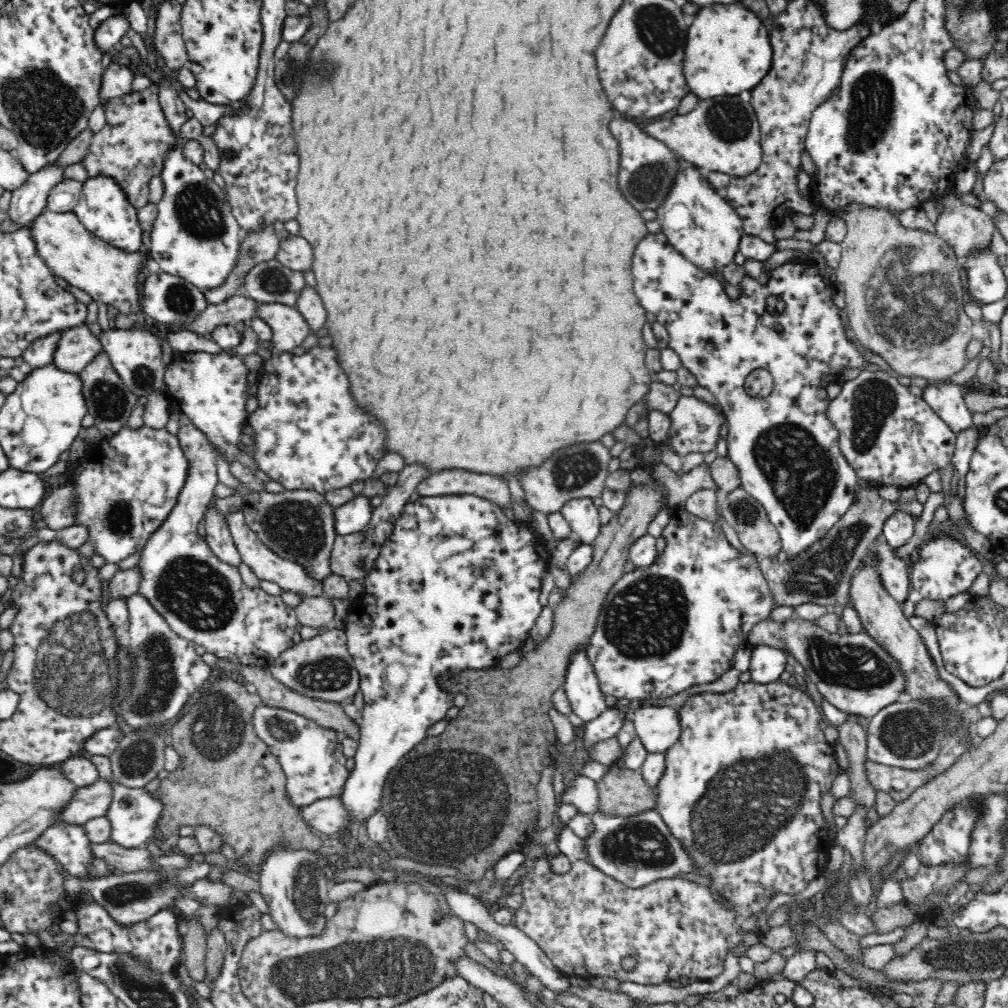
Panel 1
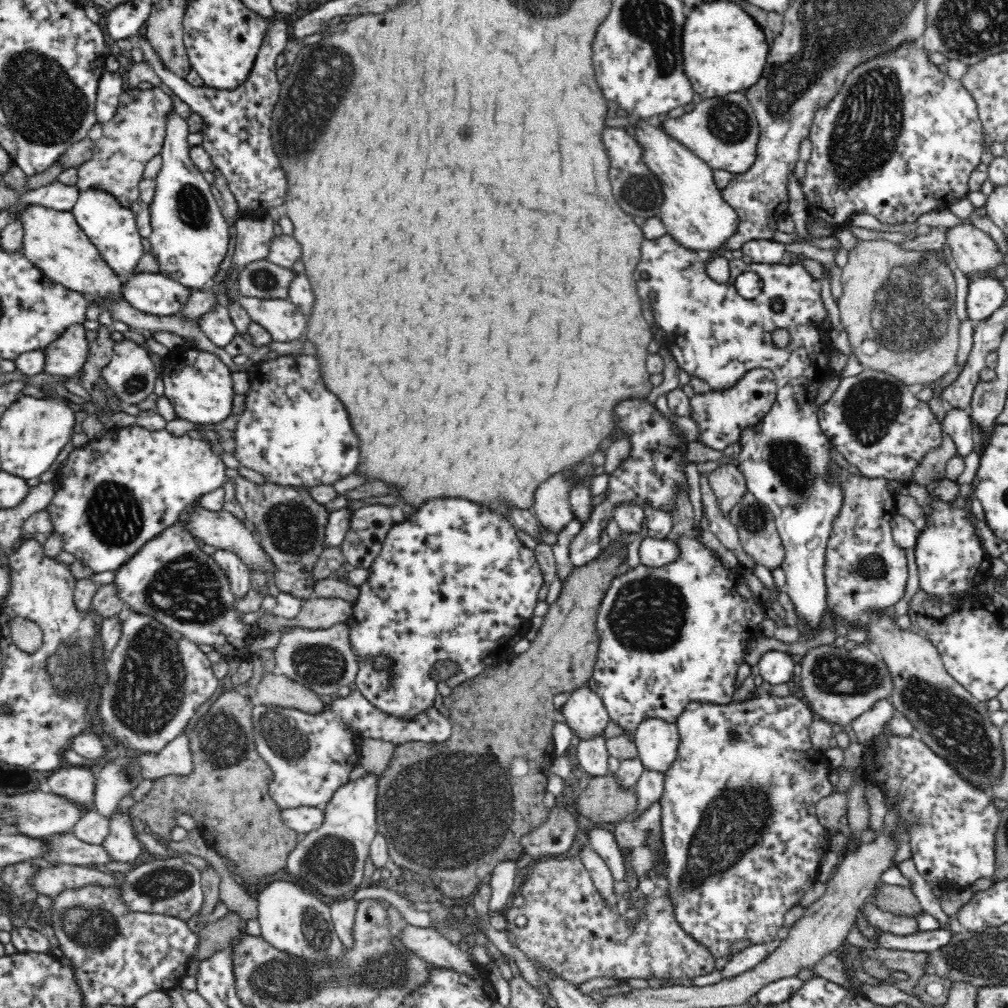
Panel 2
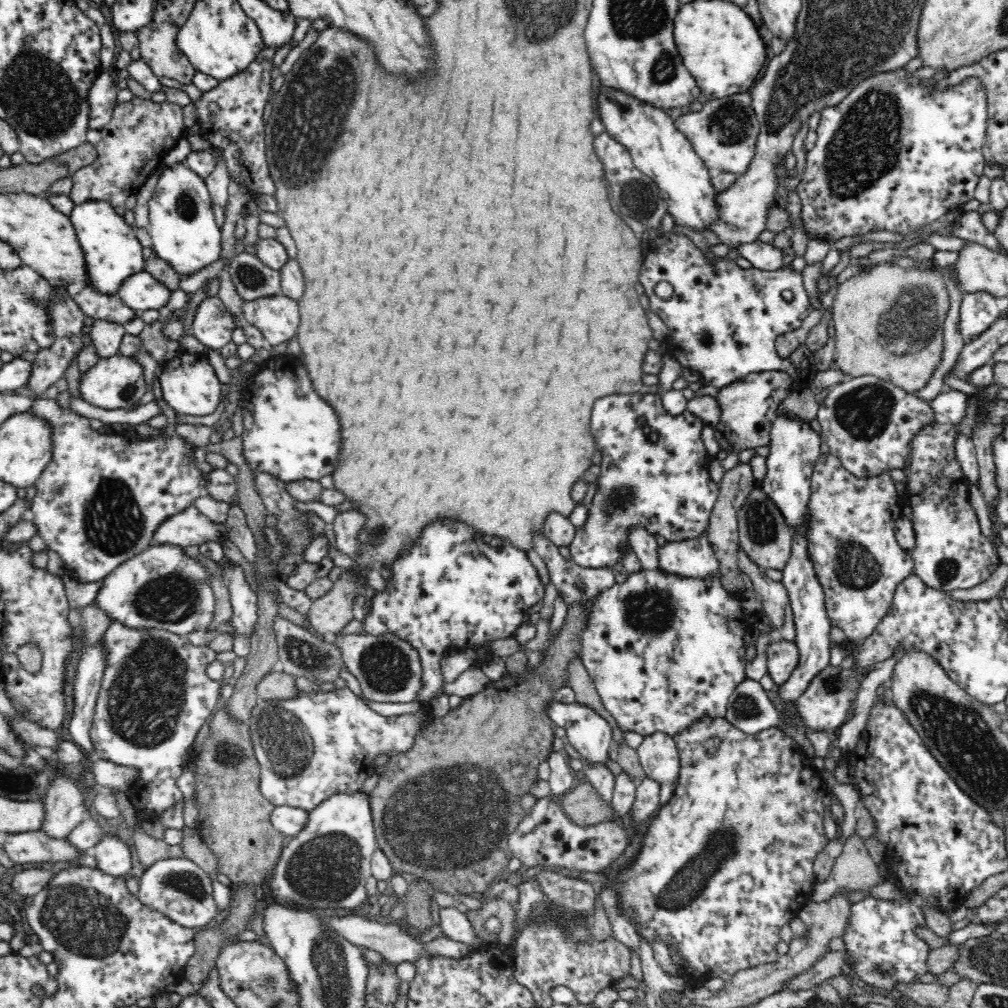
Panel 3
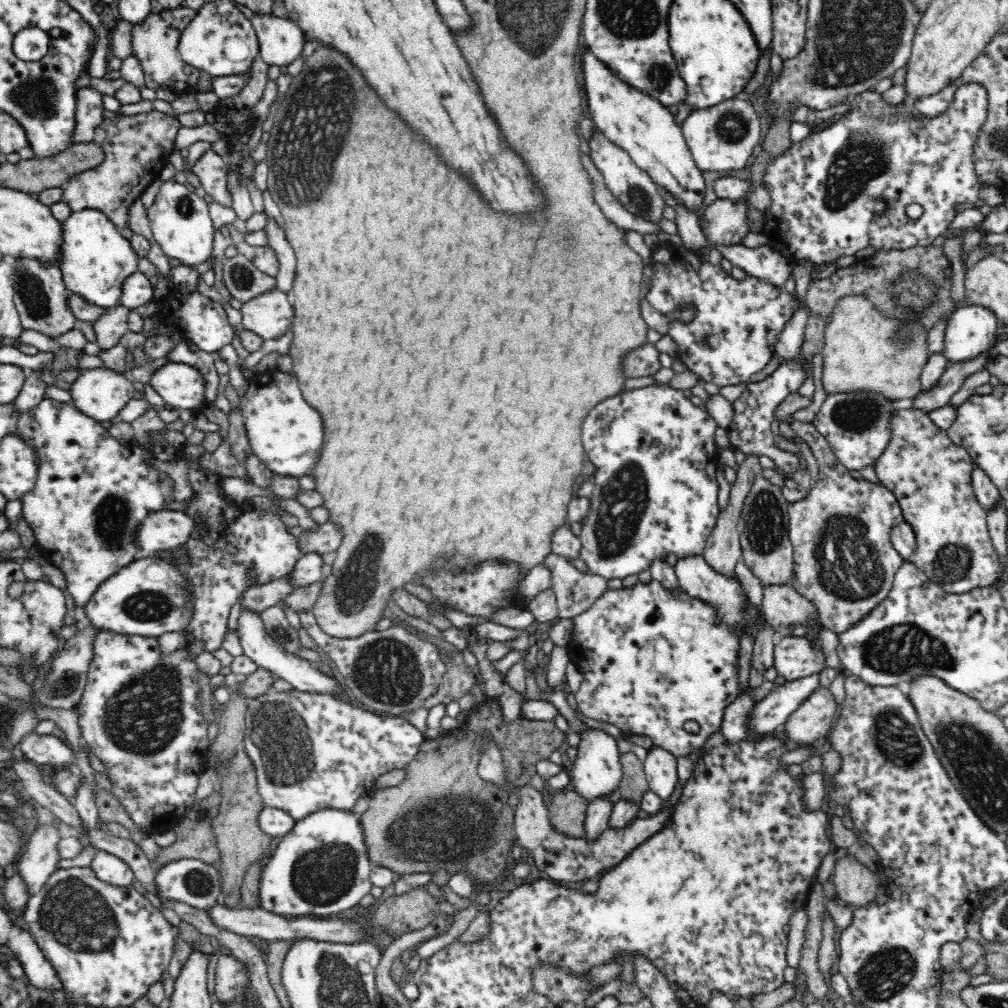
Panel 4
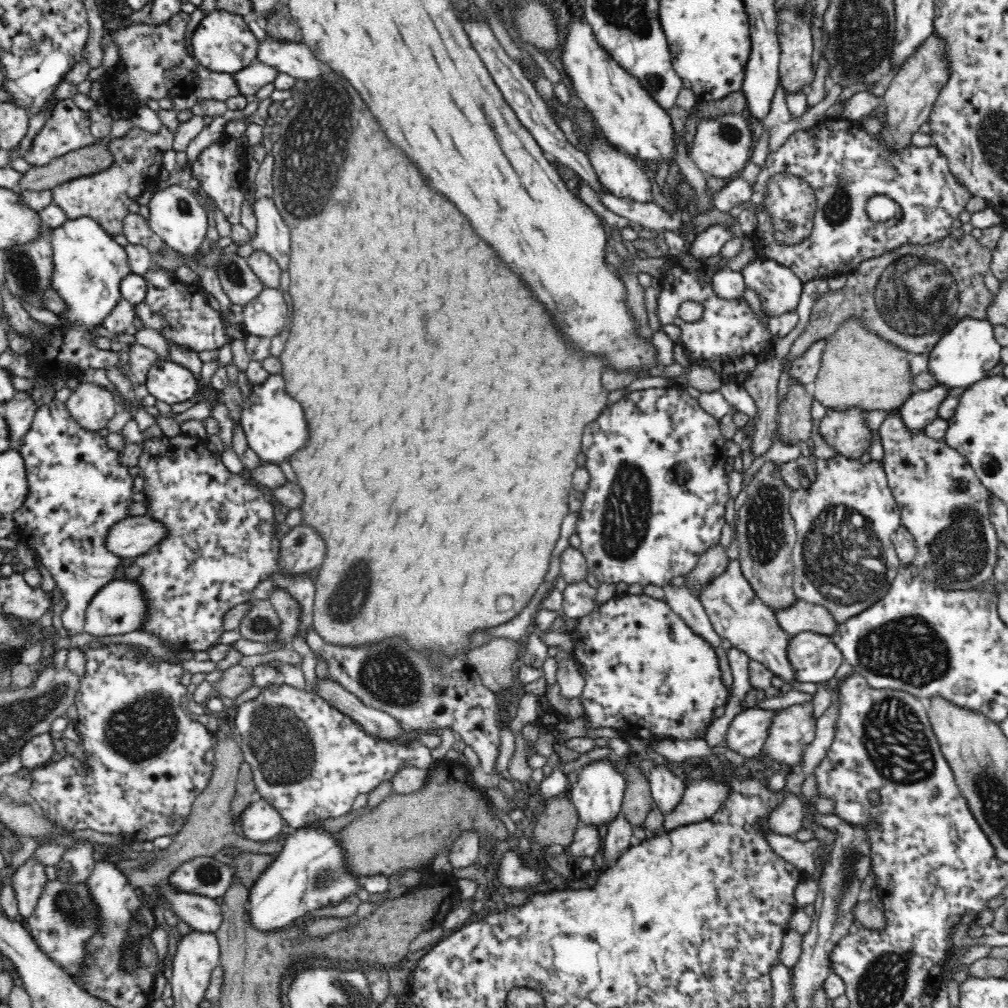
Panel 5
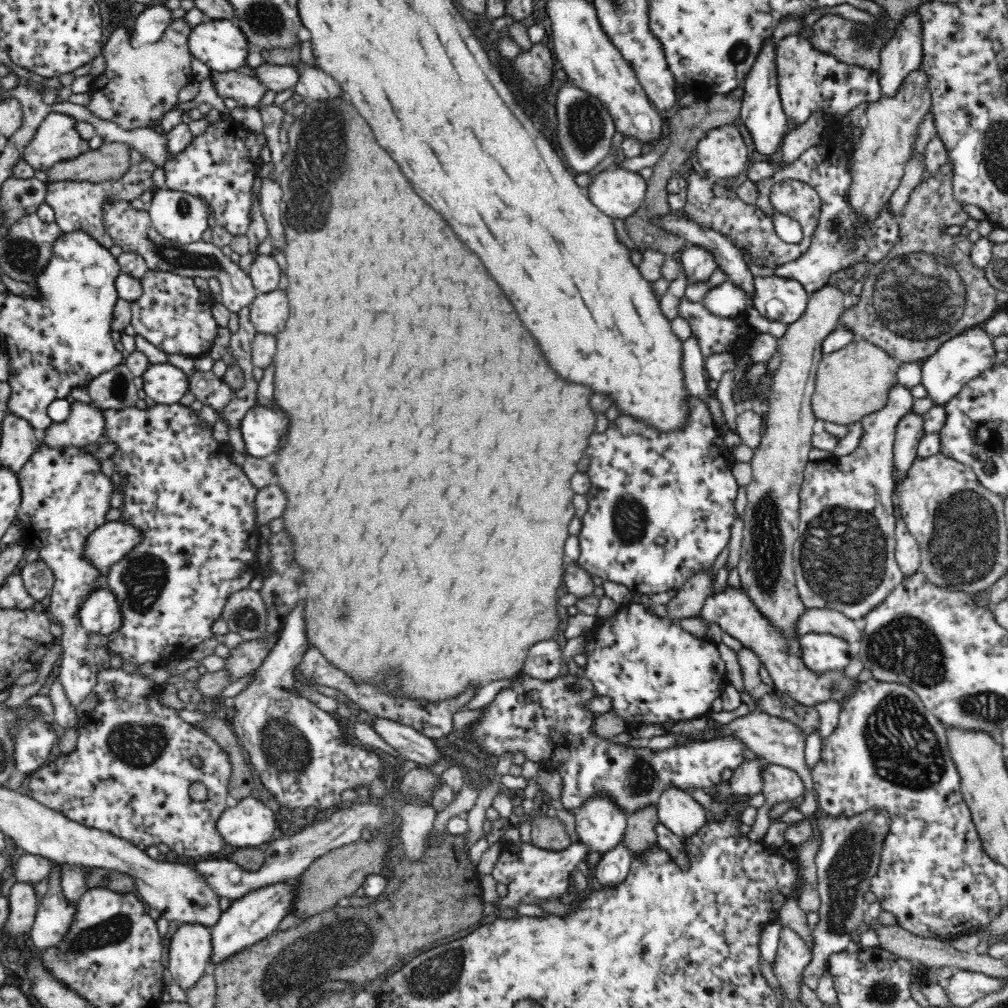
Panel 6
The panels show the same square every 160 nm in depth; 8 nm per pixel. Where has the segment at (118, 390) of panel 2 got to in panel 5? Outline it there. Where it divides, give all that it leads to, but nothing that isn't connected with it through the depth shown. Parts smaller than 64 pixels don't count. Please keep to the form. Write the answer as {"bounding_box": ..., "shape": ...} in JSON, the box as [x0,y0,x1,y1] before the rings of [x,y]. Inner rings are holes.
{"bounding_box":[65,383,117,434],"shape":[[[80,383],[65,402],[66,409],[83,430],[96,434],[107,428],[116,414],[117,400],[105,388],[96,384]]]}

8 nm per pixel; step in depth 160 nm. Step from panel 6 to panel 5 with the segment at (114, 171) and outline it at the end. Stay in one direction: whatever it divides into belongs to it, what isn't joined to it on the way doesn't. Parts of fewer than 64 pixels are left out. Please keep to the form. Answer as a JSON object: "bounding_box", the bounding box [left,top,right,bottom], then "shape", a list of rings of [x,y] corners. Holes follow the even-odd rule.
{"bounding_box":[18,144,115,190],"shape":[[[91,144],[52,159],[41,167],[24,173],[18,189],[51,190],[68,180],[98,174],[114,166],[115,158],[109,147]]]}

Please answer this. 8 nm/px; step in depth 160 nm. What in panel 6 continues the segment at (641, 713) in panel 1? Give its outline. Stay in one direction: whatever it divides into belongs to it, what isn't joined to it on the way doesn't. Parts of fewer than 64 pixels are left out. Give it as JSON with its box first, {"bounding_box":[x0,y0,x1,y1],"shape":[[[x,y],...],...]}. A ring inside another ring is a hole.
{"bounding_box":[656,787,713,840],"shape":[[[676,787],[666,789],[659,796],[656,809],[659,822],[684,840],[713,821],[690,793]]]}

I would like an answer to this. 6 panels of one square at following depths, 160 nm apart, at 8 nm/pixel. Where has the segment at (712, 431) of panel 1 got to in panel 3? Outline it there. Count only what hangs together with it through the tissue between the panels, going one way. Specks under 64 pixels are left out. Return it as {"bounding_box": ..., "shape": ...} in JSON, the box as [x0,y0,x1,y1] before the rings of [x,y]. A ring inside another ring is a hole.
{"bounding_box":[713,371,791,453],"shape":[[[782,371],[753,372],[742,380],[721,388],[715,399],[720,405],[722,417],[718,425],[713,426],[716,440],[722,450],[729,453],[741,453],[744,450],[771,444],[770,432],[776,417],[776,409],[790,393],[791,376]]]}

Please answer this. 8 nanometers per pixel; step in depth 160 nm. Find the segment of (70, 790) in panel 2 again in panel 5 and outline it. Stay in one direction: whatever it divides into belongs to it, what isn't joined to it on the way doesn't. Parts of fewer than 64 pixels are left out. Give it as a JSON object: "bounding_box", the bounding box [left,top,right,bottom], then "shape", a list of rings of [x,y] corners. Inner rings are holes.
{"bounding_box":[9,857,47,919],"shape":[[[31,857],[17,872],[9,874],[9,883],[17,898],[19,914],[25,919],[32,917],[47,883],[44,865]]]}

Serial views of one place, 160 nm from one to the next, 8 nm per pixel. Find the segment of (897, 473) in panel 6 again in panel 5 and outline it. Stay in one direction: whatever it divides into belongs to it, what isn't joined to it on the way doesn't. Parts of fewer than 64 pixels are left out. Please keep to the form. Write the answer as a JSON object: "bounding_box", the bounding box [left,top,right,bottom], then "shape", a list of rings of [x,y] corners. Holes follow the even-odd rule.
{"bounding_box":[899,385,947,434],"shape":[[[940,385],[927,391],[911,393],[908,400],[899,407],[902,422],[911,434],[923,432],[937,418],[938,406],[946,399],[947,390]]]}

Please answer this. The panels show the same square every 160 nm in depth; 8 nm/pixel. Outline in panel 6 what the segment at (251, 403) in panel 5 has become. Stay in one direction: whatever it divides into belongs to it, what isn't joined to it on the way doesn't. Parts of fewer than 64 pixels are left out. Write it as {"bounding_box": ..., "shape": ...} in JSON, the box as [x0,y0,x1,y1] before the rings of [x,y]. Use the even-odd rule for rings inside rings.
{"bounding_box":[240,405,288,458],"shape":[[[254,405],[254,408],[251,408],[244,416],[240,426],[246,455],[255,458],[265,458],[272,452],[276,452],[280,438],[286,434],[286,428],[288,428],[288,420],[286,420],[286,414],[280,410],[280,407],[276,406],[269,409]]]}

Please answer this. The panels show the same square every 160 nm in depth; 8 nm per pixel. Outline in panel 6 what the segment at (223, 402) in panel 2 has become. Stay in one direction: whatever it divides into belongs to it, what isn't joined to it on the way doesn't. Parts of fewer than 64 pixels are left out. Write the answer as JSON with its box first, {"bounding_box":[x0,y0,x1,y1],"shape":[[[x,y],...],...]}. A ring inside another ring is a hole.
{"bounding_box":[142,363,189,404],"shape":[[[171,363],[150,365],[142,379],[148,398],[158,404],[178,403],[189,388],[186,374]]]}

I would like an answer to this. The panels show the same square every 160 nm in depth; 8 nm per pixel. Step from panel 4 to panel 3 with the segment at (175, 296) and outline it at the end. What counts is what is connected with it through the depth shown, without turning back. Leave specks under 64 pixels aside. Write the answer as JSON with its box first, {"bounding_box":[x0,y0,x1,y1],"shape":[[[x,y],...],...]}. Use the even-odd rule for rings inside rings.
{"bounding_box":[191,297,234,350],"shape":[[[206,297],[195,311],[191,332],[206,349],[220,350],[226,344],[230,344],[234,325],[234,316],[226,308],[222,299],[218,297]]]}

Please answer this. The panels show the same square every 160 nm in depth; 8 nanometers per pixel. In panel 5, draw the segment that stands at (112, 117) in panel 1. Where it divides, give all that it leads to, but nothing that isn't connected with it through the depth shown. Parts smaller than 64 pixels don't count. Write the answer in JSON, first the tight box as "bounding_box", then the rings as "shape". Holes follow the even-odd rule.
{"bounding_box":[51,127,175,235],"shape":[[[134,127],[122,138],[109,144],[115,158],[114,166],[95,175],[83,176],[58,184],[51,189],[52,202],[63,210],[67,220],[88,218],[98,222],[108,235],[122,234],[124,218],[129,214],[130,204],[158,180],[162,170],[162,154],[173,148],[175,139],[167,127],[158,134]]]}

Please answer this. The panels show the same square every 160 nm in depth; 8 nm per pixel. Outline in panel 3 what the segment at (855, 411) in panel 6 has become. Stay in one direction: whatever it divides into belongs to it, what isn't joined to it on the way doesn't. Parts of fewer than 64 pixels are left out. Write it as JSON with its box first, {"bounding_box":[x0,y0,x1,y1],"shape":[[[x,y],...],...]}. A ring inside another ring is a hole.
{"bounding_box":[831,259,949,393],"shape":[[[934,259],[923,260],[918,268],[904,268],[892,260],[863,267],[858,275],[837,286],[831,306],[831,328],[835,330],[833,363],[844,376],[877,376],[898,385],[906,392],[915,393],[926,386],[934,368],[942,358],[943,328],[949,309],[949,290],[944,285],[942,267]]]}

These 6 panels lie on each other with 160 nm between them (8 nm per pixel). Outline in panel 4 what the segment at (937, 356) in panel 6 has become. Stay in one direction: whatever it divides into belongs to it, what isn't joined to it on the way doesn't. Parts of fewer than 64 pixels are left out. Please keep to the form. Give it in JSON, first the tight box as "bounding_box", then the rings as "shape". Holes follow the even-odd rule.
{"bounding_box":[940,303,1000,365],"shape":[[[970,303],[959,306],[948,316],[944,330],[944,346],[940,353],[948,365],[977,359],[984,353],[992,354],[1000,324],[992,311]]]}

